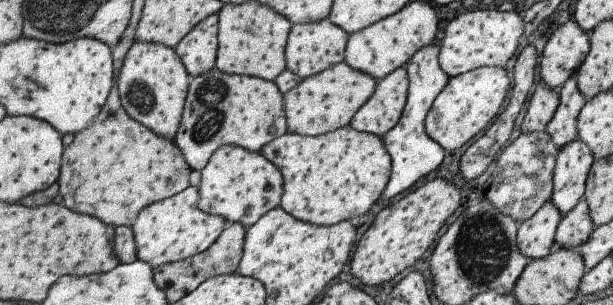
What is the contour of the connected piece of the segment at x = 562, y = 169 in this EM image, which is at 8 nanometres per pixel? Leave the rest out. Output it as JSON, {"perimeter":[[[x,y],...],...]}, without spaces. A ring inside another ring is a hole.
{"perimeter":[[[580,138],[559,149],[550,200],[562,215],[574,209],[585,194],[586,180],[594,161],[590,148]]]}

